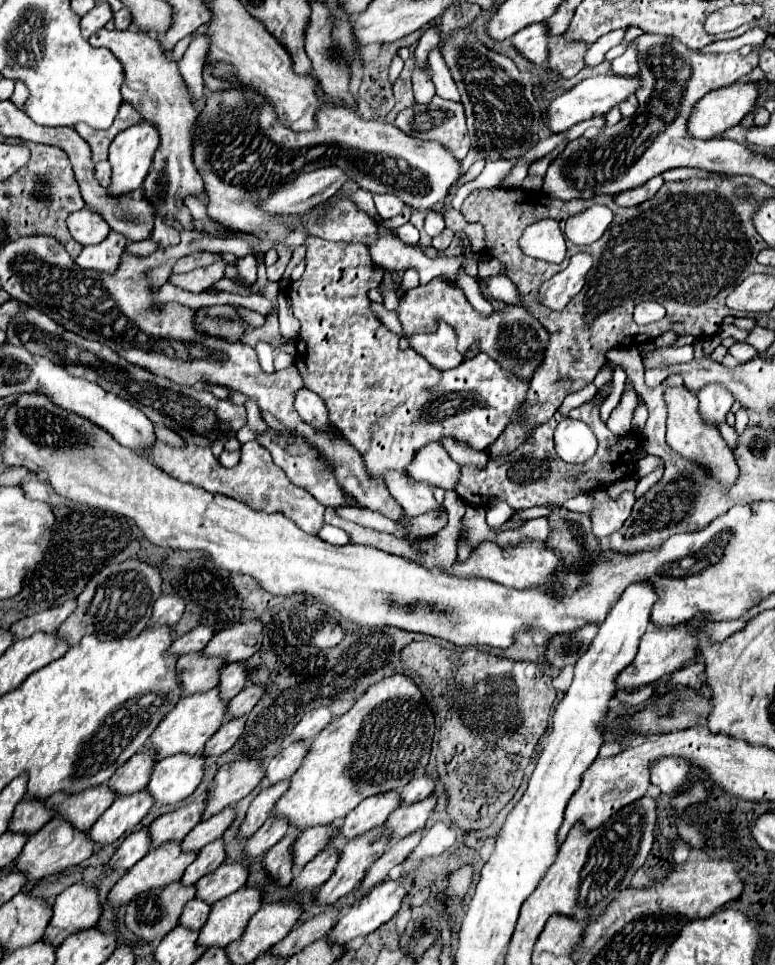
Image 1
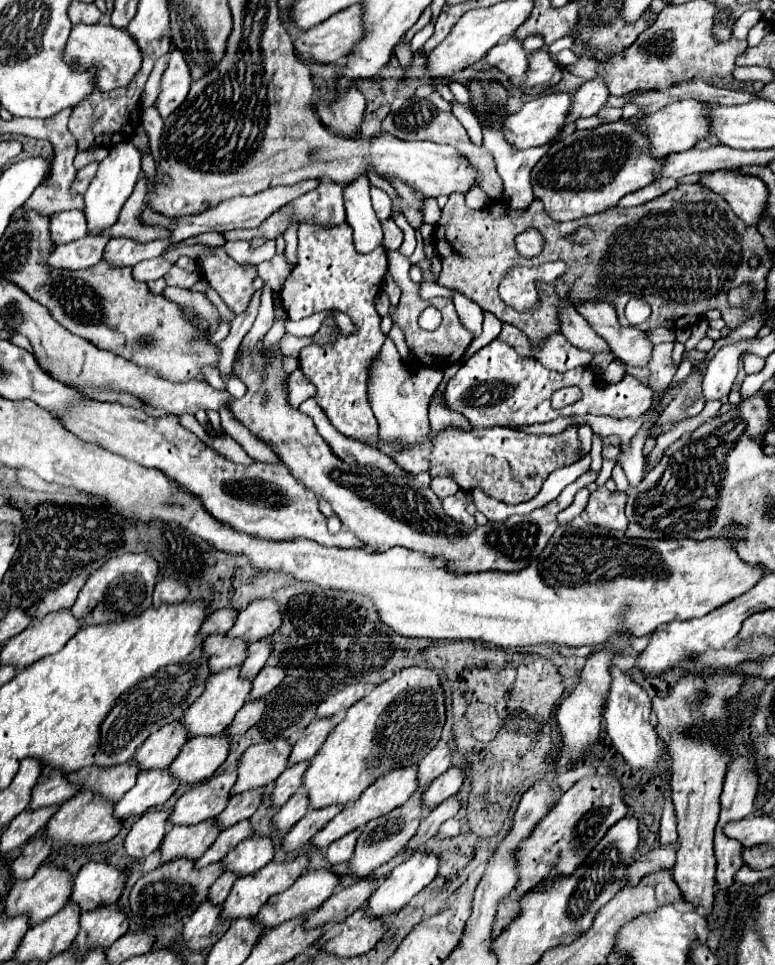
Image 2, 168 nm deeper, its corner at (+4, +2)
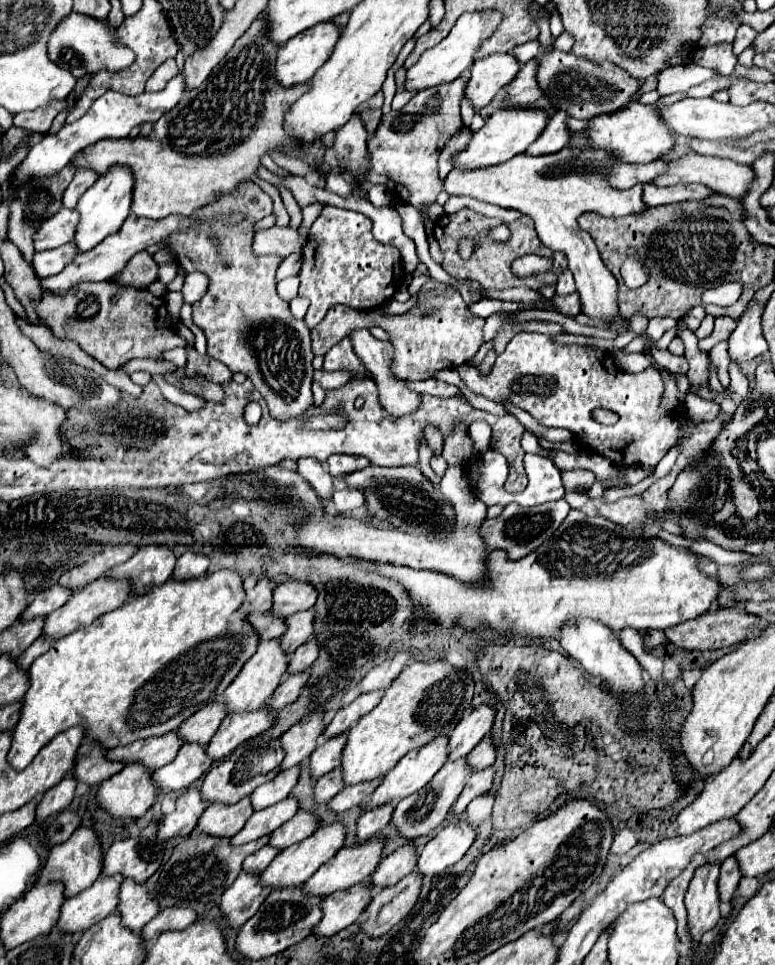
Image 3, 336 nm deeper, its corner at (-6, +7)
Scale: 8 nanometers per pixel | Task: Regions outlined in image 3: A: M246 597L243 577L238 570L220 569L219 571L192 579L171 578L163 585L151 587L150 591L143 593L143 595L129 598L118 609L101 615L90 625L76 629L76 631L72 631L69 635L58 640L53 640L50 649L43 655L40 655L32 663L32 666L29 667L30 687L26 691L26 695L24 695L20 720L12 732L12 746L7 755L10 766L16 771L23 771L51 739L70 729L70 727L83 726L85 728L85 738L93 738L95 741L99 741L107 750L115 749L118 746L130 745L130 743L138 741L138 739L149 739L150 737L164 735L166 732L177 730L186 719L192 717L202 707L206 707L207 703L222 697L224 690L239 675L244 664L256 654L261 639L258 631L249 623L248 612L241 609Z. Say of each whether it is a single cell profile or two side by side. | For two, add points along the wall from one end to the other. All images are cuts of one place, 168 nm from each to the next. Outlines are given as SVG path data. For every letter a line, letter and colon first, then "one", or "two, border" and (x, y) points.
A: one

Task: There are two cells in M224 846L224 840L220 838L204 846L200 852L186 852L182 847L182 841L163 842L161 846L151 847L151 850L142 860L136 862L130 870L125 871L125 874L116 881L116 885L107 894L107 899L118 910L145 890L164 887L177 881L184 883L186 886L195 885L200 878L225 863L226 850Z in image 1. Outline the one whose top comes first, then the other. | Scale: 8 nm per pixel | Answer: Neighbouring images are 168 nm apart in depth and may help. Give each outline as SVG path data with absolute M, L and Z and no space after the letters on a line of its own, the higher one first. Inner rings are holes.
M222 838L204 846L200 852L197 852L196 860L186 868L180 882L186 886L195 885L200 878L219 868L221 864L225 863L226 859L224 846Z
M169 841L163 842L161 846L151 847L148 854L139 860L130 868L125 871L120 879L116 881L116 885L111 888L110 893L107 894L107 899L115 909L120 909L122 906L126 906L132 898L140 892L150 890L152 888L164 887L171 884L171 882L177 882L182 879L182 875L186 871L186 868L196 860L198 857L197 852L186 852L182 847L182 841Z

